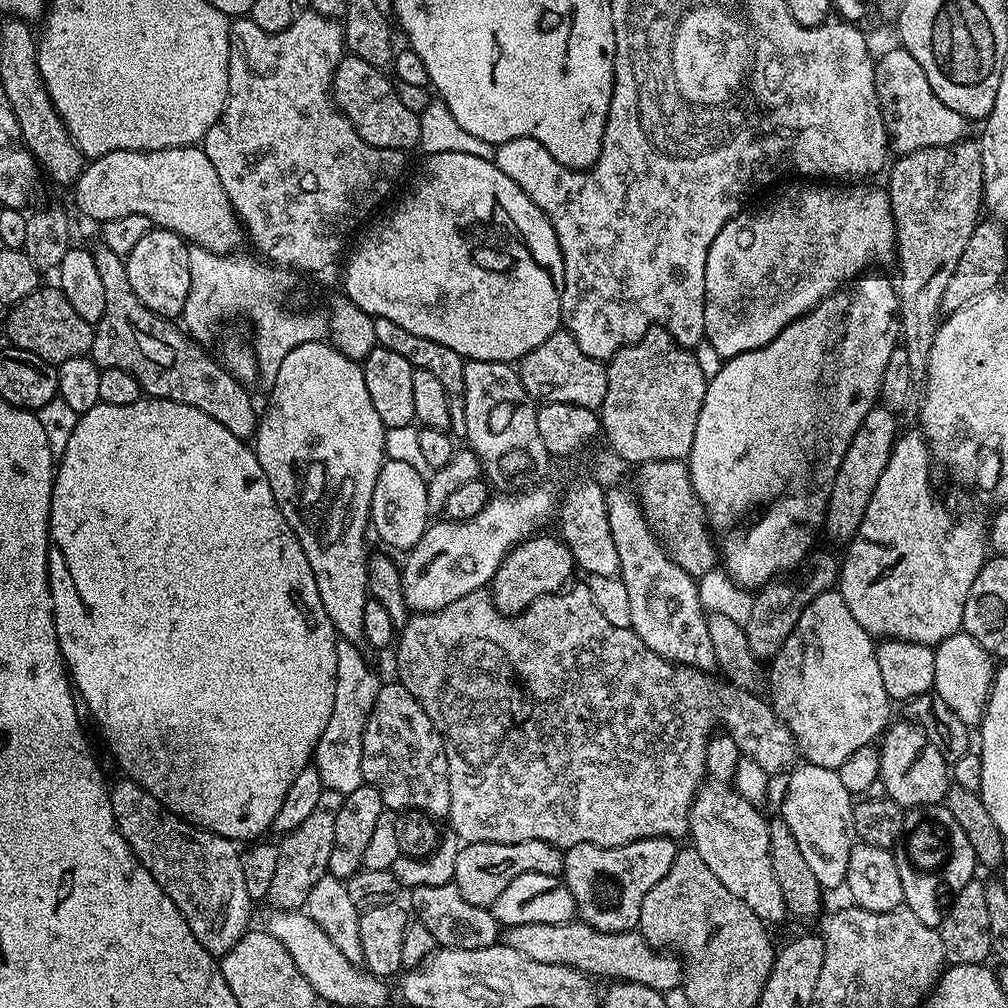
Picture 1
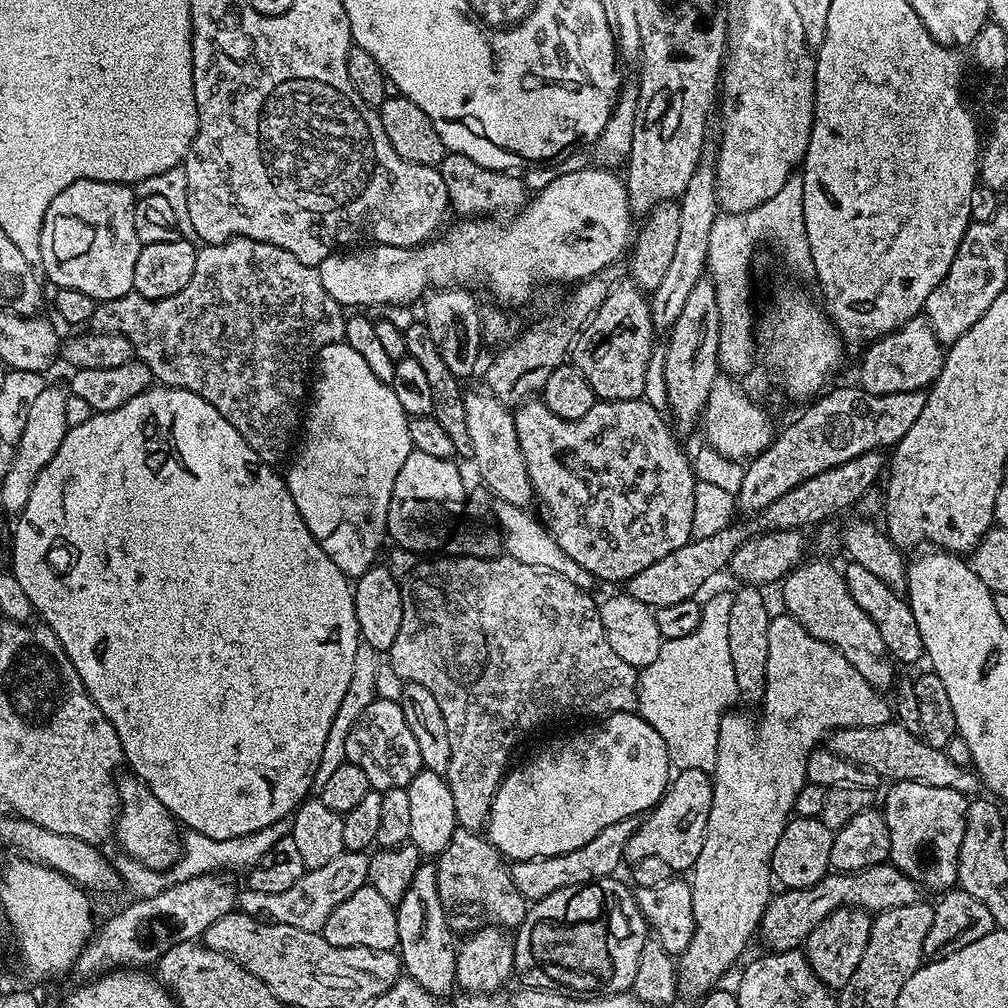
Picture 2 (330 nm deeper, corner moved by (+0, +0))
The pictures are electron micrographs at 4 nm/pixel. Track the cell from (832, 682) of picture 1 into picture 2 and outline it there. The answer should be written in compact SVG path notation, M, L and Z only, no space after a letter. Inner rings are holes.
M778 614L772 616L772 621L770 622L770 658L766 662L766 686L764 687L764 698L762 701L762 707L759 709L760 712L760 721L757 722L756 728L752 725L752 720L748 716L732 716L729 715L724 721L720 724L720 733L718 734L718 750L716 751L716 766L714 769L714 779L712 782L712 805L710 806L710 818L706 822L706 834L704 835L704 841L702 842L702 854L698 854L698 858L696 859L695 868L691 869L690 872L690 883L692 886L692 897L694 898L694 922L696 923L696 929L694 930L694 938L690 938L690 942L686 946L686 950L681 954L678 958L678 988L681 993L684 992L688 996L696 996L695 998L703 998L708 995L709 992L713 991L717 987L716 984L720 980L720 975L723 974L724 971L727 970L728 967L731 966L732 963L735 962L736 959L739 958L740 955L744 952L744 947L747 946L748 943L751 942L752 936L757 935L760 919L762 918L762 914L766 910L766 906L768 905L769 900L772 899L774 895L774 887L772 888L772 884L774 885L774 877L772 874L772 855L774 854L774 846L778 846L778 838L782 838L782 830L784 827L788 825L788 821L790 817L793 815L793 808L795 806L795 799L798 798L799 791L802 790L804 784L807 781L808 775L806 774L806 766L808 765L808 755L814 751L814 749L827 737L828 733L833 732L836 728L861 728L862 726L882 726L883 724L889 723L893 719L894 712L890 707L889 701L883 700L881 693L877 691L877 689L872 688L870 686L870 682L866 682L866 678L862 678L862 674L858 674L858 670L854 670L854 666L850 666L850 662L846 662L846 658L842 653L833 646L833 644L828 644L824 640L816 640L810 635L810 633L804 629L804 627L799 624L799 622L793 617L787 614Z

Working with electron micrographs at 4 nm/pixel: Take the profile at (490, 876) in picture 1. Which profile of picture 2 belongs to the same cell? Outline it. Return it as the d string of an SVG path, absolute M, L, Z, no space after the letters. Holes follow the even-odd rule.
M635 819L614 822L614 826L606 826L586 846L578 850L570 850L566 854L557 856L539 856L529 860L517 860L511 865L510 871L514 878L514 886L524 895L524 899L529 902L535 902L554 894L554 890L562 890L566 886L575 884L589 884L592 880L601 880L603 876L613 875L619 866L620 860L625 859L624 848L628 840L634 834L638 827Z

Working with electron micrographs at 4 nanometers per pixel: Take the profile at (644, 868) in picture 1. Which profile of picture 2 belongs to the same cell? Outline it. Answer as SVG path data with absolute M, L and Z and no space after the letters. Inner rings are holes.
M679 769L671 777L664 797L639 821L624 848L625 857L632 862L642 858L663 858L673 870L695 868L698 854L702 854L706 822L710 818L712 782L713 777L702 770Z

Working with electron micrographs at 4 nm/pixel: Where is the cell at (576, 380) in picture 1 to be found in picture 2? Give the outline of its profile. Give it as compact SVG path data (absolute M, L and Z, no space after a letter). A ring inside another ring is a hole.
M635 282L620 284L611 289L602 306L584 326L571 353L571 363L590 382L597 401L639 400L645 395L644 379L652 360L651 303L643 288Z

